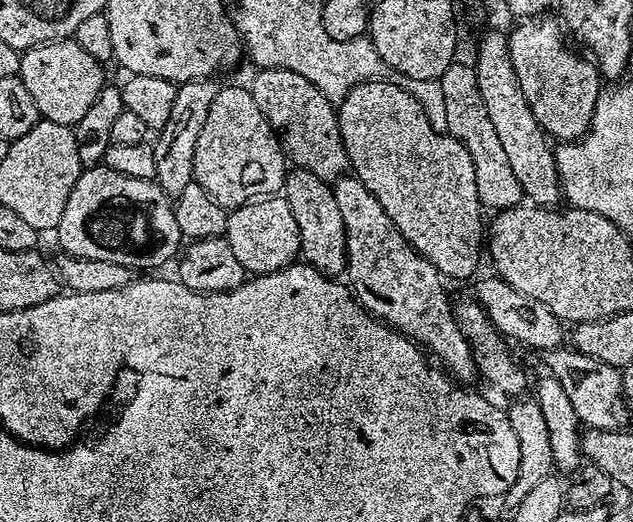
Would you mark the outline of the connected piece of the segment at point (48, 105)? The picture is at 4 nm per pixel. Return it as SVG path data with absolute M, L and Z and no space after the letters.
M74 40L47 42L44 46L34 46L31 50L22 51L19 59L19 78L33 96L37 104L40 119L53 124L65 124L74 127L89 112L93 100L103 91L104 67L89 52L84 52L81 44Z

